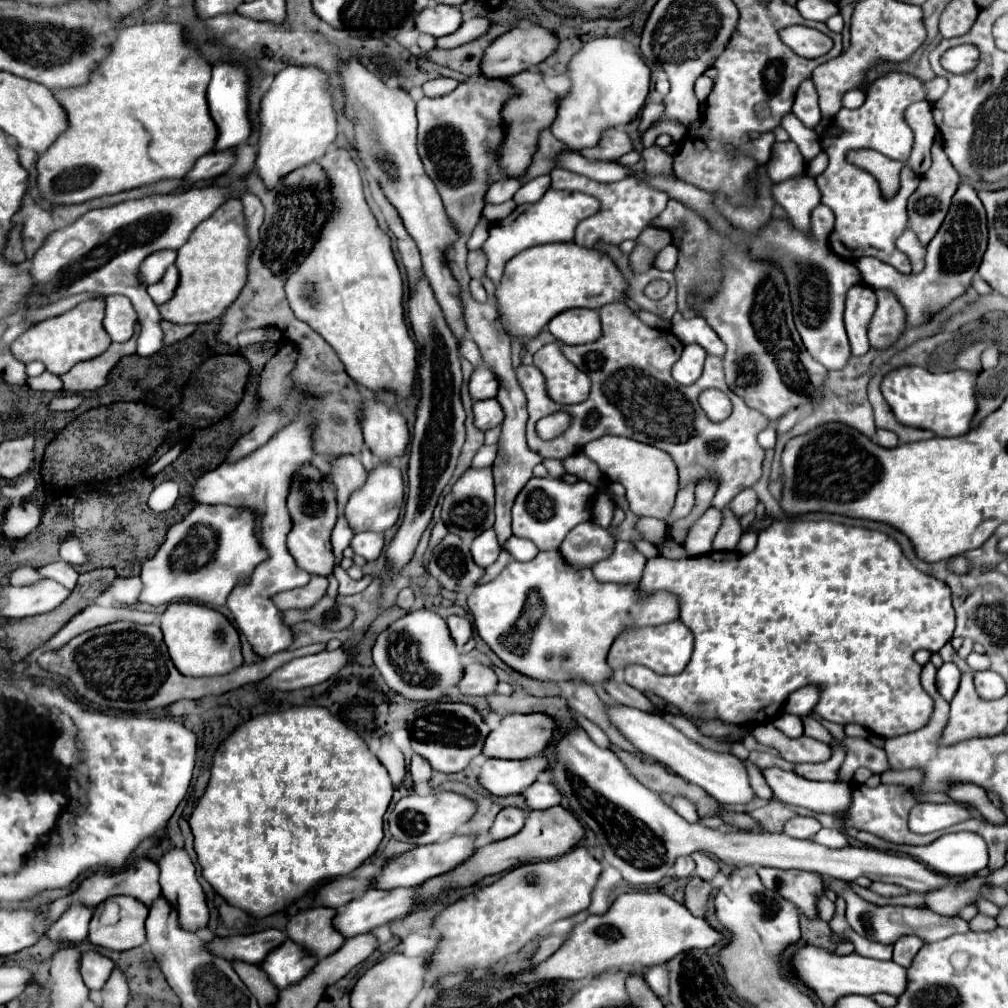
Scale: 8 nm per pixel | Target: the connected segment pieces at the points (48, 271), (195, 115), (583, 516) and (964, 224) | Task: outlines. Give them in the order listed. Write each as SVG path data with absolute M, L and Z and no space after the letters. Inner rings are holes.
M204 187L180 195L154 195L140 201L126 201L114 207L88 211L72 225L54 231L30 261L28 275L34 283L20 315L84 291L96 291L100 295L122 293L136 307L142 325L136 353L142 357L158 353L162 349L162 319L158 307L146 293L146 285L138 279L138 267L158 249L182 247L192 229L202 221L202 207L218 207L218 191L222 191L222 199L228 197L224 189Z
M142 23L118 31L110 53L96 65L84 87L54 89L66 111L68 129L38 157L38 191L52 207L84 203L94 197L114 195L162 179L184 177L194 161L206 155L216 141L216 125L208 113L206 87L210 65L186 45L176 23Z
M532 477L524 489L518 493L514 507L512 507L512 531L516 537L530 539L532 543L538 545L540 551L550 551L558 549L564 537L574 529L578 523L588 521L590 507L588 501L590 497L598 491L598 487L578 481L576 485L570 485L562 479L552 479L552 477Z
M962 181L952 199L950 211L942 227L938 229L934 239L928 243L926 267L918 275L912 275L912 273L904 275L896 271L892 265L874 257L858 259L854 265L860 269L864 283L870 285L872 289L890 289L906 311L906 323L910 327L918 327L930 321L932 313L942 311L956 297L966 293L966 289L972 285L972 277L978 271L978 265L982 263L986 243L988 243L988 231L986 231L986 213L984 213L982 201L978 199L976 191Z

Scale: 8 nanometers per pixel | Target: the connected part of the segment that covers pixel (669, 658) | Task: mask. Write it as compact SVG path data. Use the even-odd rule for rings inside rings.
M672 621L658 627L628 627L614 639L608 651L608 665L616 673L628 667L628 663L632 663L632 665L646 665L648 669L660 675L676 675L688 665L692 655L692 645L694 645L694 635L688 633L688 627L684 627L684 623L680 621Z

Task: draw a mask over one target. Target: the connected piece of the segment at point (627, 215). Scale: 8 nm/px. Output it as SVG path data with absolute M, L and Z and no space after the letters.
M552 169L550 177L552 177L552 189L568 189L568 191L590 193L596 199L600 199L600 203L602 203L602 211L596 213L592 219L586 219L584 223L580 223L580 227L576 229L574 241L580 247L592 247L598 241L608 243L608 245L620 245L626 239L636 241L638 235L642 233L642 229L649 226L664 211L669 200L664 193L652 191L648 185L644 185L642 181L638 181L634 177L628 177L628 179L616 181L616 183L596 183L584 175L570 173L566 169Z

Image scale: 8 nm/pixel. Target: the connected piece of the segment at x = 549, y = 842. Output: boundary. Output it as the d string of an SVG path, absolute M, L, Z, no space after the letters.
M560 805L544 809L544 811L530 811L528 819L526 819L526 825L524 825L524 829L520 833L512 835L510 839L494 841L494 843L488 843L488 845L476 849L464 863L460 863L460 867L448 871L446 875L436 875L434 879L428 879L426 883L422 883L416 889L416 903L422 905L422 903L442 895L448 889L474 885L476 881L480 881L486 875L502 873L502 871L508 871L508 869L512 869L516 865L522 865L522 863L560 857L560 855L568 853L568 849L572 849L582 835L584 835L584 829L578 823L578 819L568 809L564 809Z

